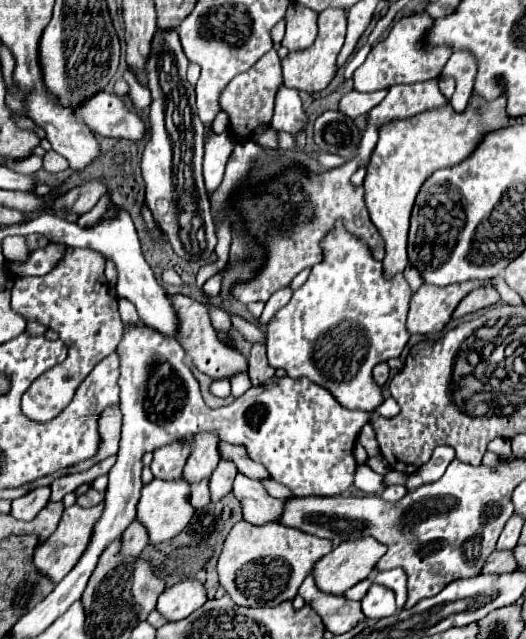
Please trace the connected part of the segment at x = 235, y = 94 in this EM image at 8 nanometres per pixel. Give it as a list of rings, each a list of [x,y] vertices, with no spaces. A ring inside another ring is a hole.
[[[272,48],[272,52],[268,52],[264,58],[260,58],[248,72],[236,76],[226,86],[226,90],[220,96],[220,106],[230,116],[230,126],[232,126],[232,134],[236,136],[236,142],[250,140],[250,136],[258,124],[270,122],[272,110],[274,110],[274,96],[276,96],[280,82],[282,82],[282,66],[280,66],[278,52]]]

